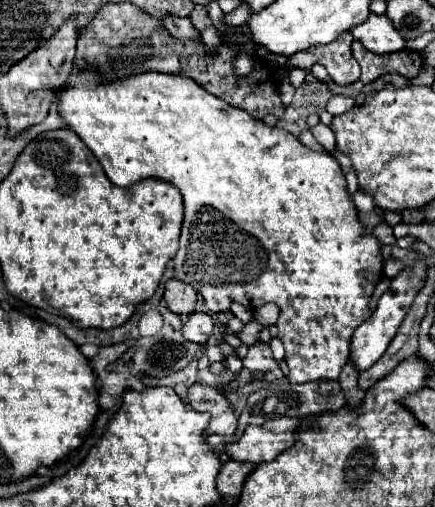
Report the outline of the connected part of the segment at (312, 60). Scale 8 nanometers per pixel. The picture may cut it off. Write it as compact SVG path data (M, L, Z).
M344 32L336 42L328 46L316 46L316 50L308 50L308 54L296 54L296 58L290 58L290 64L302 70L310 70L310 66L318 62L328 68L332 82L340 86L352 84L356 78L360 78L360 66L350 54L352 40L352 34Z

